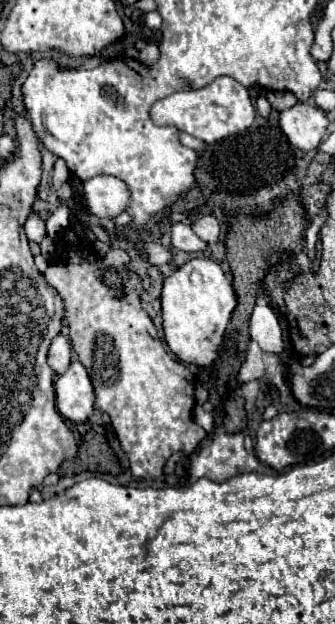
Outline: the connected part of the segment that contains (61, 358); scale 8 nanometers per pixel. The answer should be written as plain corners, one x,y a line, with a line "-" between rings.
58,334
52,344
50,344
50,350
48,350
48,364
50,368
56,372
56,374
64,374
68,364
70,364
70,358
72,358
72,350
70,350
70,342
66,336

